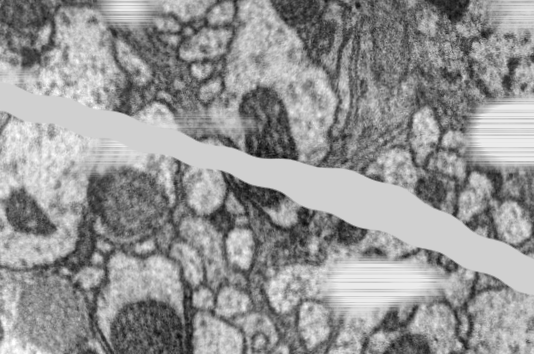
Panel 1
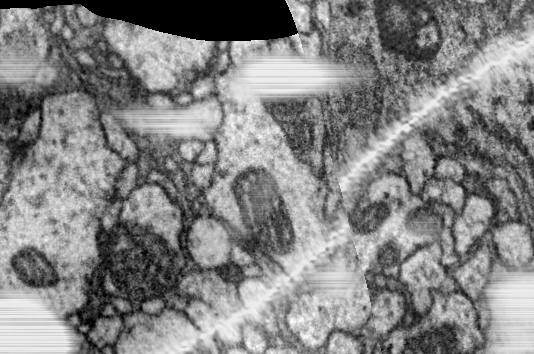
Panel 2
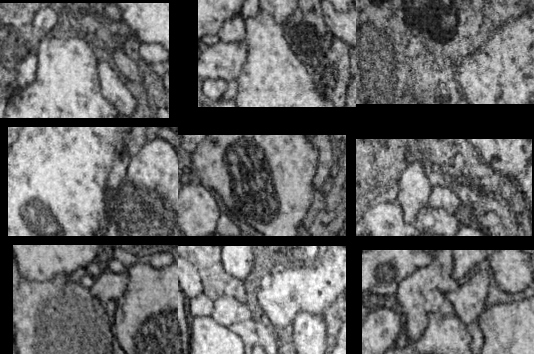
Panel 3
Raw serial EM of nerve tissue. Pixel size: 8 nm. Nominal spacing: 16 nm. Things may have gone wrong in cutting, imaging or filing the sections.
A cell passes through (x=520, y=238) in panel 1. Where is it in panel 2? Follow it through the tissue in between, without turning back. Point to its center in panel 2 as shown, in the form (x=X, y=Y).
(x=512, y=240)

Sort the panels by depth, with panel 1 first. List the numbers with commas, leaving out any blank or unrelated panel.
1, 3, 2

